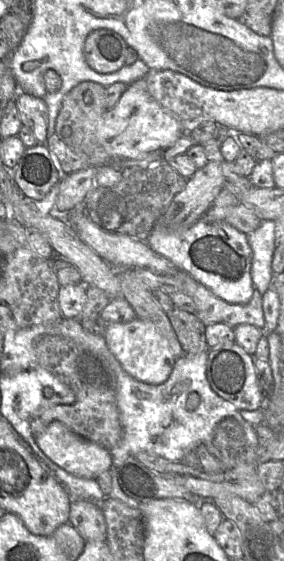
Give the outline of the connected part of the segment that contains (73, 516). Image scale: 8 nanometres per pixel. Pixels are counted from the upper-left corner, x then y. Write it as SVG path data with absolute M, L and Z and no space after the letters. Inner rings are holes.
M73 498L70 506L68 523L71 524L85 540L106 541L107 524L100 507L80 498Z

